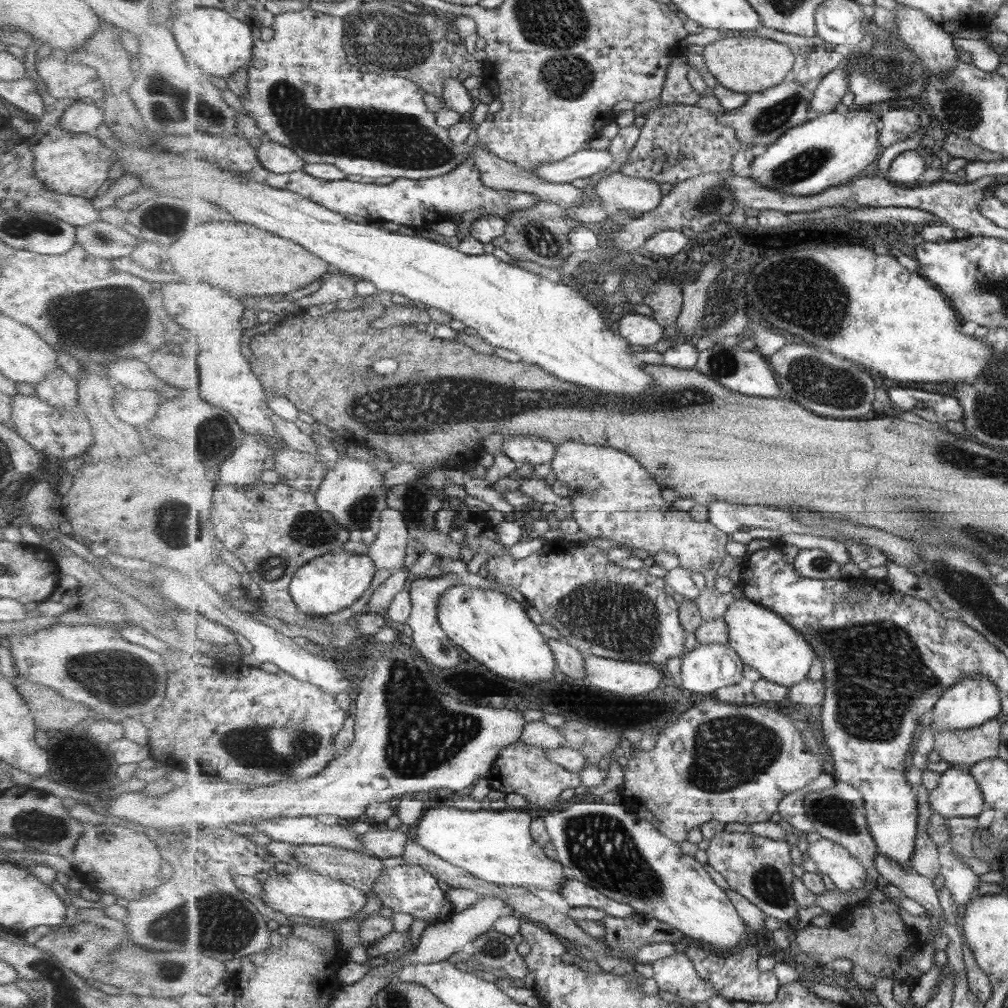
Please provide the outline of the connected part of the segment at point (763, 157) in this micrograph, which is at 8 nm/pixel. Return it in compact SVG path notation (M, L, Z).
M852 107L846 115L833 111L808 120L759 151L759 156L752 162L750 178L763 186L795 196L816 195L828 188L847 184L869 168L882 152L880 118L871 107Z

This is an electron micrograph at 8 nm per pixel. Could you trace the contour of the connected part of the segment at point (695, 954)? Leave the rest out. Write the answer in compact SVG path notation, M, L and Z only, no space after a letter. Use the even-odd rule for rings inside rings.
M754 940L743 944L743 948L739 949L737 953L731 955L728 953L727 956L703 950L699 946L686 947L683 945L682 951L687 952L692 957L697 972L705 980L713 983L717 992L730 1002L743 1000L749 1004L772 1003L778 999L781 984L779 984L773 971L761 971L757 968L757 958L759 958L760 953L758 948L755 948Z

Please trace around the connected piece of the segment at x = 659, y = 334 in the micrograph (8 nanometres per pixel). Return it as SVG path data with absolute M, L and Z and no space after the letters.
M630 313L620 320L618 331L629 345L651 349L659 340L664 340L666 331L653 316Z

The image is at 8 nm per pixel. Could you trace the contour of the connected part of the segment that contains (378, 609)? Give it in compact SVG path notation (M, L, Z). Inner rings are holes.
M403 566L403 568L391 573L370 596L365 611L375 614L387 612L397 595L405 590L407 580L409 580L407 572L409 571Z

